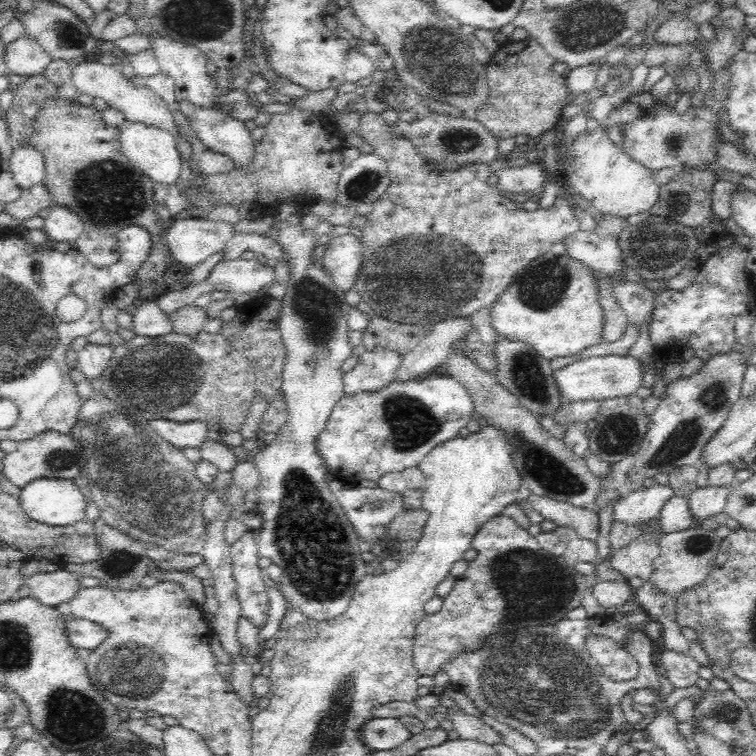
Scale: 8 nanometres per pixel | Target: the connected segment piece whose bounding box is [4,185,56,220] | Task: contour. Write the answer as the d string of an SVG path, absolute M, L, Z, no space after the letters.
M43 185L32 186L22 190L20 198L4 205L4 211L18 220L38 216L40 210L54 207L56 204L50 199L48 190Z

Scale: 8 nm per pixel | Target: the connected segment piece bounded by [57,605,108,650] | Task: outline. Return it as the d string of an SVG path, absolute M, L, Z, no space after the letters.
M66 605L58 606L57 609L66 616L66 637L73 648L96 650L108 638L106 629L94 622L73 617Z

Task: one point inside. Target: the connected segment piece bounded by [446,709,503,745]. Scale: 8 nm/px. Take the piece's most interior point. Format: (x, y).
(469, 727)

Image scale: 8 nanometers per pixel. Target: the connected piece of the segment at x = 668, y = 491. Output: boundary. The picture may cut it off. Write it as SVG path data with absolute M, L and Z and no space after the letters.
M656 484L631 492L626 498L615 502L612 508L612 522L638 525L642 521L658 519L662 507L672 498L672 485Z

